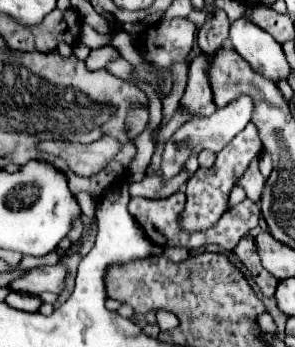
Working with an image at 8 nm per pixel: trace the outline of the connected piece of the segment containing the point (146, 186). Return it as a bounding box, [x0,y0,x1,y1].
[129,171,189,199]

